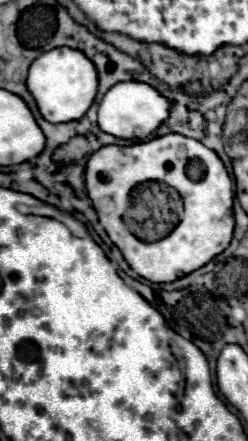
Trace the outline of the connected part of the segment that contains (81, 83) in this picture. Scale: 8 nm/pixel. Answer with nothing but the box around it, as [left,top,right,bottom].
[28,46,98,122]

